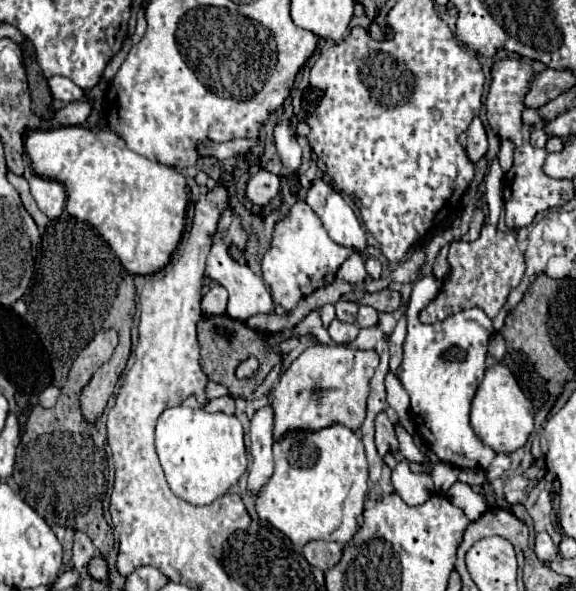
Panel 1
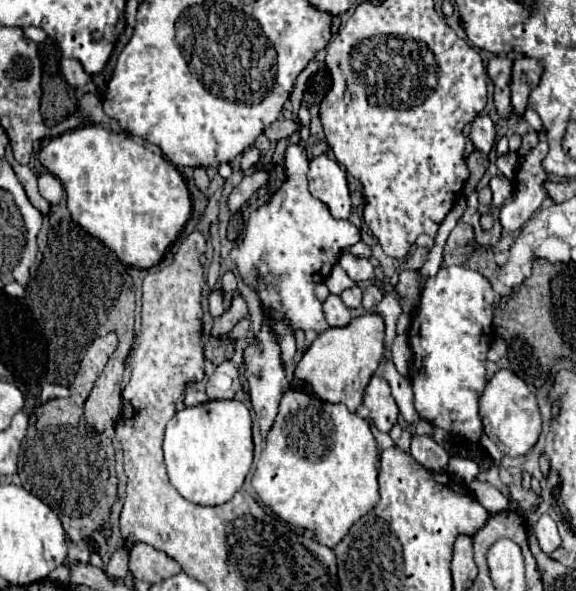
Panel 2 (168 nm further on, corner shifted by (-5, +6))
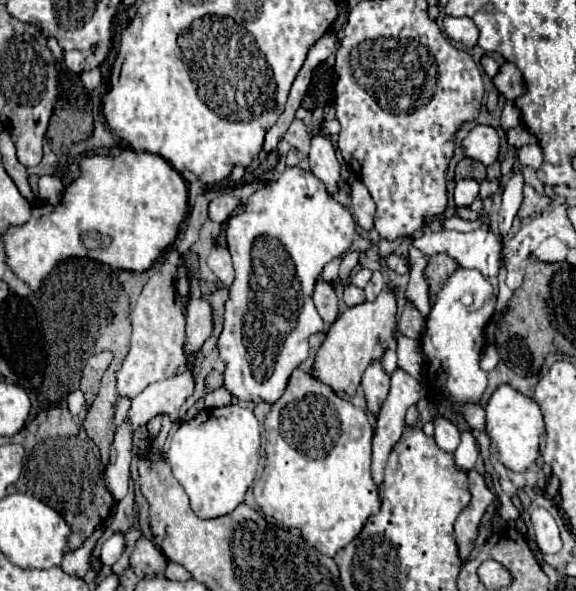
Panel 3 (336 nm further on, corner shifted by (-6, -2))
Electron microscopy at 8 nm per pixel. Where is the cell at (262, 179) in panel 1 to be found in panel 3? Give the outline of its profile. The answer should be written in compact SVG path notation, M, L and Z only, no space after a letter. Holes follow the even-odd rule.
M230 193L218 195L208 203L208 219L216 223L224 223L230 217L230 213L236 209L236 205L238 205L238 199L234 195Z

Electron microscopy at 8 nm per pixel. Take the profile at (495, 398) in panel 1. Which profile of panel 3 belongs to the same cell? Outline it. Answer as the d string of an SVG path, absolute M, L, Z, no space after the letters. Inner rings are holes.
M500 385L492 393L492 397L486 405L486 431L490 435L492 445L498 451L500 463L516 473L526 471L536 463L536 459L542 451L542 437L546 435L544 419L542 419L538 403L534 399L522 395L520 391L512 389L510 385Z

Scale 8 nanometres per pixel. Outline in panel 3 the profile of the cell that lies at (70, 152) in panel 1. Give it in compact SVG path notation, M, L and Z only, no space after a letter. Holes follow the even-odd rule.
M126 149L116 157L90 155L82 161L82 177L78 177L72 187L66 187L62 199L54 207L49 204L32 205L30 221L18 227L6 229L2 235L2 245L6 253L6 263L12 267L14 275L22 279L34 293L40 289L46 275L64 259L88 257L110 265L112 269L128 271L148 271L152 263L162 255L162 251L176 239L178 227L188 213L188 187L182 175L162 157L148 152Z

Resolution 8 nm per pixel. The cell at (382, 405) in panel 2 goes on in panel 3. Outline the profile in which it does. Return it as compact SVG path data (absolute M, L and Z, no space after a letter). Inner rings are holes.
M380 361L370 363L368 369L364 371L362 389L364 389L370 413L378 413L378 409L380 409L380 405L386 399L388 389L390 389L390 375L382 369Z

